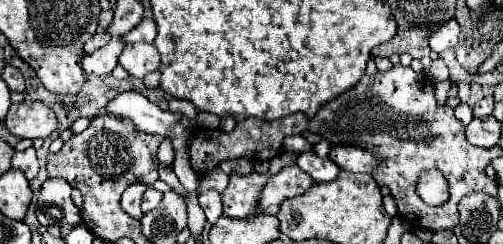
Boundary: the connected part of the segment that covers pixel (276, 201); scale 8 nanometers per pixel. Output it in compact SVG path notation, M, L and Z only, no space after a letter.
M288 165L266 181L266 185L258 197L258 207L262 211L280 207L284 199L304 193L308 187L312 187L312 183L314 181L312 181L312 177L308 177L308 173L304 173L296 165Z

